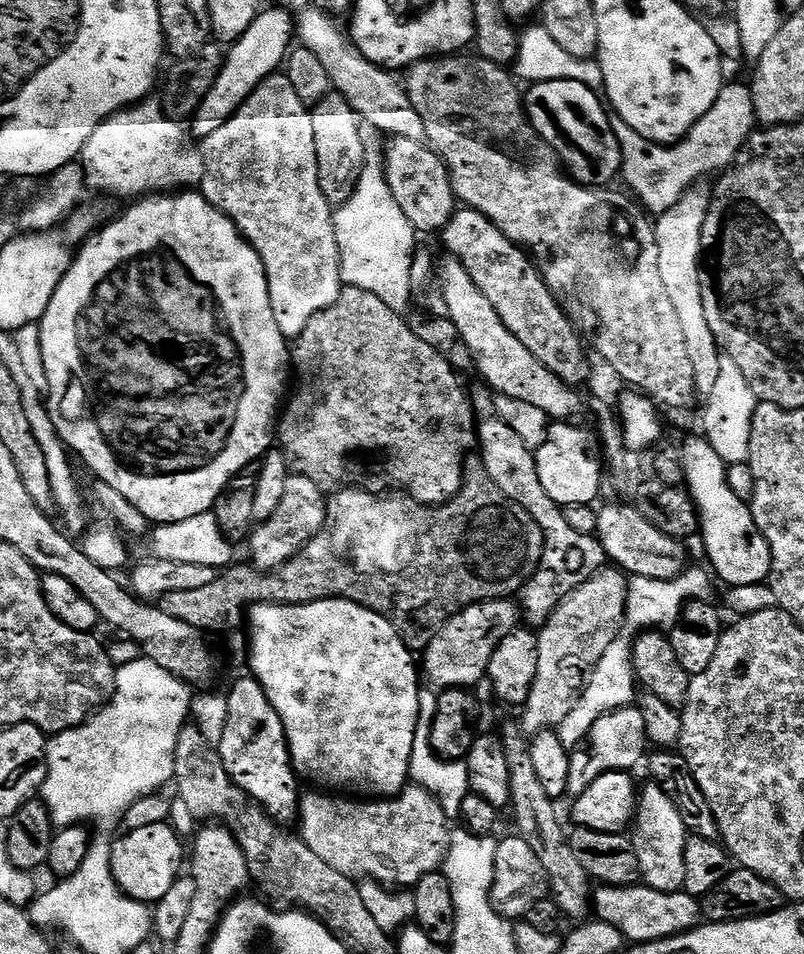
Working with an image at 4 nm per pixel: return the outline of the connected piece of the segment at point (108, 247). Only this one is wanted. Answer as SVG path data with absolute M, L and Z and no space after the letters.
M196 190L161 196L148 194L129 204L132 205L113 224L105 228L103 225L84 241L52 295L46 314L38 321L40 345L48 379L46 403L56 432L69 453L76 455L77 452L95 479L118 490L122 498L136 506L149 522L159 526L212 512L228 483L241 475L247 464L255 465L273 447L278 413L286 396L284 383L290 380L290 344L278 326L278 318L274 318L274 306L270 306L270 290L262 258L229 216L222 214Z

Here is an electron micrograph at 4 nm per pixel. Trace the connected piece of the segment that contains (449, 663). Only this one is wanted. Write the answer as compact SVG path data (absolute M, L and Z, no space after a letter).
M515 599L483 600L477 604L466 606L430 642L430 646L422 653L422 672L437 684L437 689L467 688L475 689L479 680L488 675L490 658L494 658L494 650L506 634L510 634L521 623L520 605Z

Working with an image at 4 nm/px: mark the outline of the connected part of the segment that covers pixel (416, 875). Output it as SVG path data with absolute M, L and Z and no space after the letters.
M408 786L399 796L360 800L343 800L340 796L323 796L320 792L305 791L301 795L298 835L310 850L314 850L314 854L318 854L318 858L322 858L322 862L347 876L377 880L379 884L400 890L411 889L419 880L426 878L426 874L443 865L444 857L448 855L450 817L427 789Z

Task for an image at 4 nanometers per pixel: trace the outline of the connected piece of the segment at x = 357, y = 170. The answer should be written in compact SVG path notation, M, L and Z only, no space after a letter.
M335 94L322 98L322 102L311 109L311 114L314 122L314 150L318 154L318 182L322 186L322 194L326 194L328 203L333 206L345 204L358 186L364 165L366 143L360 133L362 121L350 102Z

